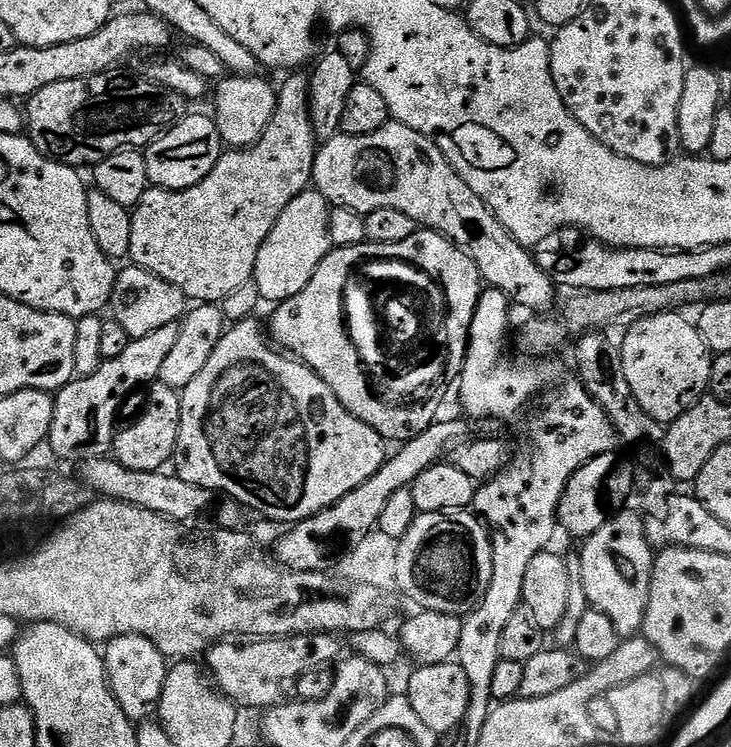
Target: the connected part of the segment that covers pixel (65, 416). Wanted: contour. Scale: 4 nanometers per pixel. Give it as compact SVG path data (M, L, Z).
M179 323L170 326L161 326L158 330L153 330L151 334L146 334L146 338L132 340L130 346L126 346L123 354L118 354L118 358L110 358L94 370L94 374L74 378L65 388L55 393L54 399L54 422L50 426L47 447L52 447L52 452L60 460L77 460L83 462L86 460L95 460L104 458L113 451L114 433L117 431L116 411L120 408L120 403L135 390L139 384L148 386L159 377L162 370L162 362L170 355L170 350L174 346L174 341L178 339Z

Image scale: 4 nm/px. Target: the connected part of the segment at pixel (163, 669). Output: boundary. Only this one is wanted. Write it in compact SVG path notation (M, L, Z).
M138 634L116 636L103 645L104 672L108 676L108 685L126 718L133 722L144 722L148 716L157 711L162 698L162 686L166 686L166 674L170 667L169 661L154 646L152 640L147 640Z

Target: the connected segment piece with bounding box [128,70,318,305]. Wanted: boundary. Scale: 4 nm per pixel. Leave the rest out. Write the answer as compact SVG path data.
M300 70L293 71L285 76L288 77L285 78L284 85L279 85L278 88L276 112L272 116L270 126L266 126L266 130L258 138L256 144L252 145L251 148L225 151L221 155L220 161L214 166L214 170L210 170L210 174L206 174L206 178L202 178L202 182L198 182L186 190L172 192L168 188L150 186L146 190L146 194L142 194L142 198L136 203L136 207L131 209L132 225L130 226L130 250L128 251L131 263L135 267L144 268L158 278L170 282L170 286L178 286L178 290L182 290L182 294L189 301L219 305L230 294L234 294L234 290L238 290L238 286L249 283L254 274L254 262L258 262L258 250L262 250L262 242L266 242L270 230L274 230L274 222L278 222L282 210L286 210L286 206L290 206L290 202L294 202L294 198L298 198L298 194L309 191L312 184L312 171L318 151L318 137L316 131L312 129L311 110L309 108L309 77Z

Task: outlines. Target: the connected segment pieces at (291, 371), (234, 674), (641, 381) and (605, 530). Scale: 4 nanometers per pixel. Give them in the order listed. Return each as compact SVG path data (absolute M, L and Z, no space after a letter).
M249 318L247 320L237 320L225 331L224 336L218 342L218 346L214 346L214 354L210 354L210 362L206 362L206 366L202 366L202 370L196 377L194 382L190 382L190 386L182 389L180 398L180 429L178 430L178 442L176 443L176 454L174 457L175 475L181 476L186 482L194 482L194 486L202 486L206 490L210 490L214 494L223 494L224 496L234 499L240 504L241 508L249 513L257 512L260 516L265 516L268 520L288 520L287 522L295 522L297 520L305 520L310 518L315 512L321 512L324 508L329 508L334 502L338 502L346 494L350 494L358 486L362 486L362 482L366 482L372 477L376 471L384 465L386 459L386 441L373 428L366 426L366 422L358 422L358 418L354 418L354 414L350 414L346 410L346 406L342 406L342 402L338 402L338 398L334 398L334 390L330 390L330 386L326 386L326 382L322 382L322 378L318 378L318 374L314 374L314 370L309 368L301 360L293 358L291 355L285 354L283 351L277 350L270 343L269 337L266 335L259 319Z
M309 634L256 638L251 642L221 642L207 649L206 668L215 687L233 704L241 709L267 710L285 703L293 695L291 692L295 690L296 683L307 672L312 672L323 664L335 665L341 659L340 644L336 640L339 639L332 634Z
M674 311L642 318L627 328L624 344L619 345L622 370L626 370L626 382L638 398L638 406L665 426L704 399L710 382L714 353L706 346L699 327L684 316Z
M621 510L609 518L593 536L583 541L584 549L578 552L582 586L586 586L589 605L595 611L606 614L622 638L637 635L643 629L654 559L654 549L644 529L645 517L628 511Z

